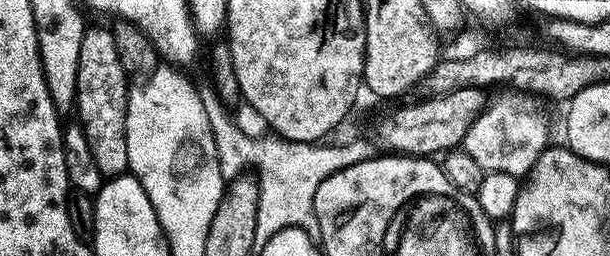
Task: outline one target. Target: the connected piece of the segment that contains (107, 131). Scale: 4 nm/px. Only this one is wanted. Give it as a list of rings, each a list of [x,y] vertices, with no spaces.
[[[90,25],[83,36],[83,48],[79,48],[79,80],[77,81],[76,113],[85,129],[95,164],[106,179],[116,178],[129,169],[127,160],[127,136],[125,117],[131,86],[119,64],[119,52],[115,52],[115,36],[112,29]]]

